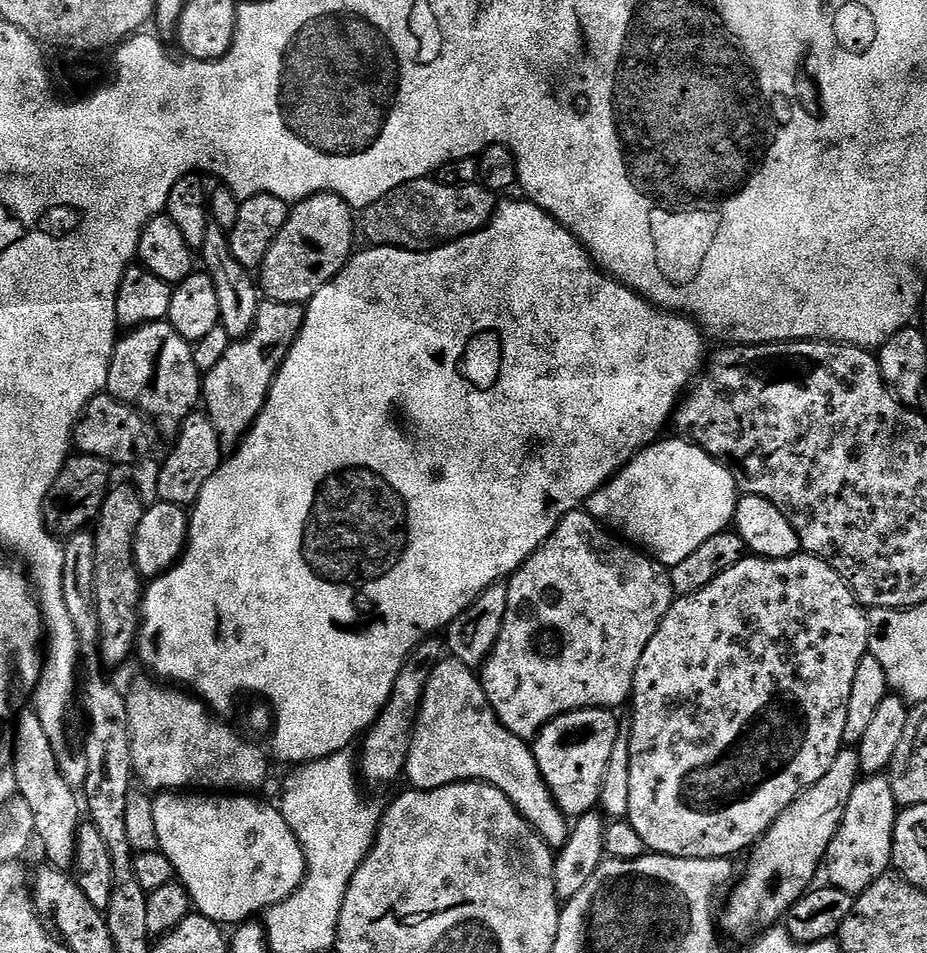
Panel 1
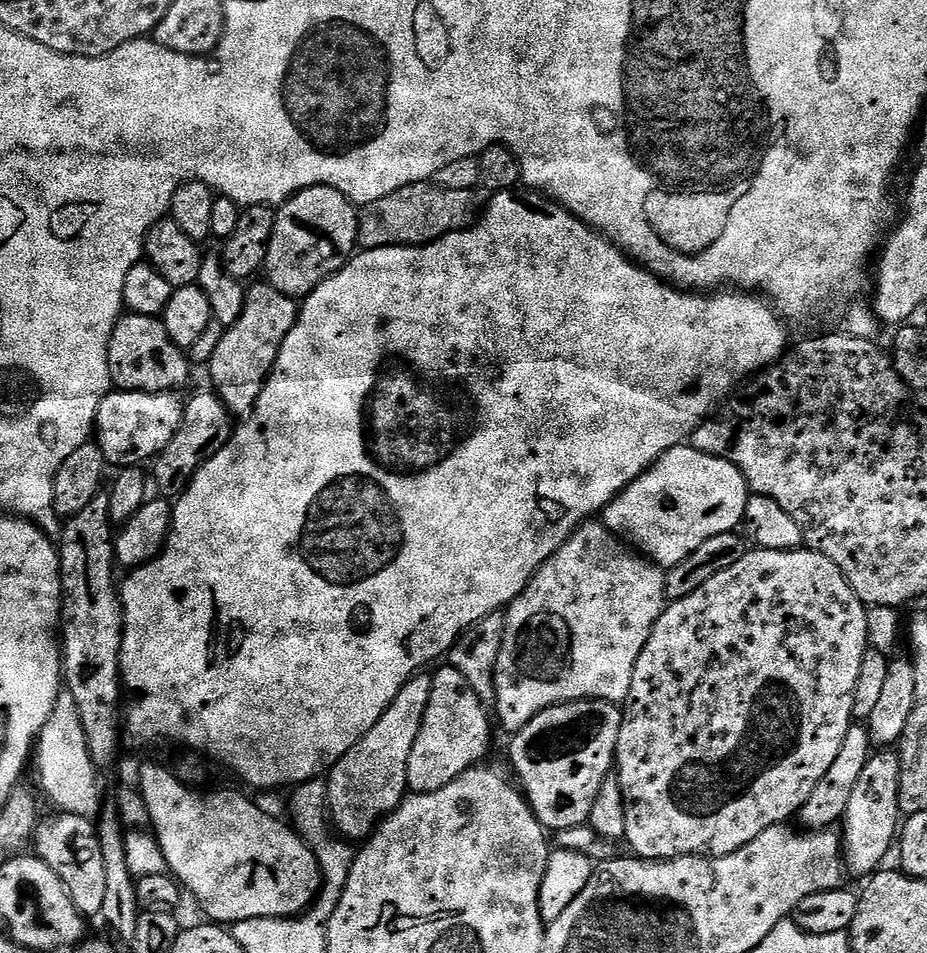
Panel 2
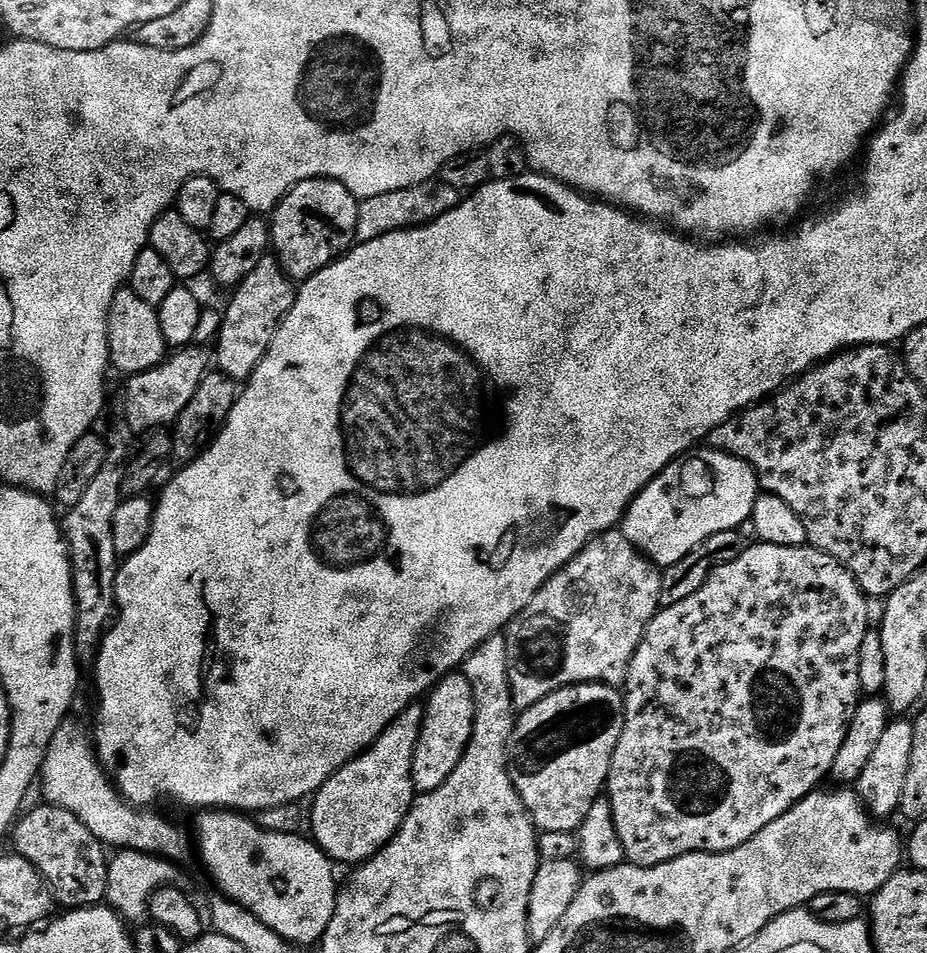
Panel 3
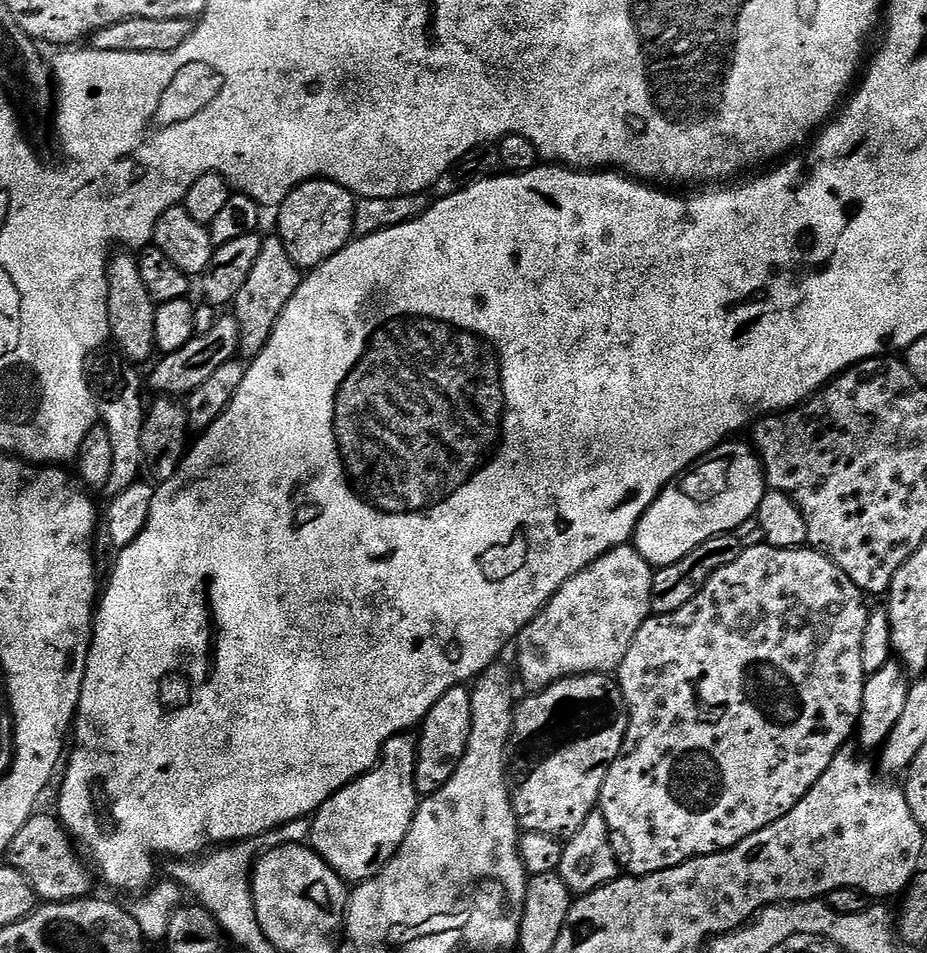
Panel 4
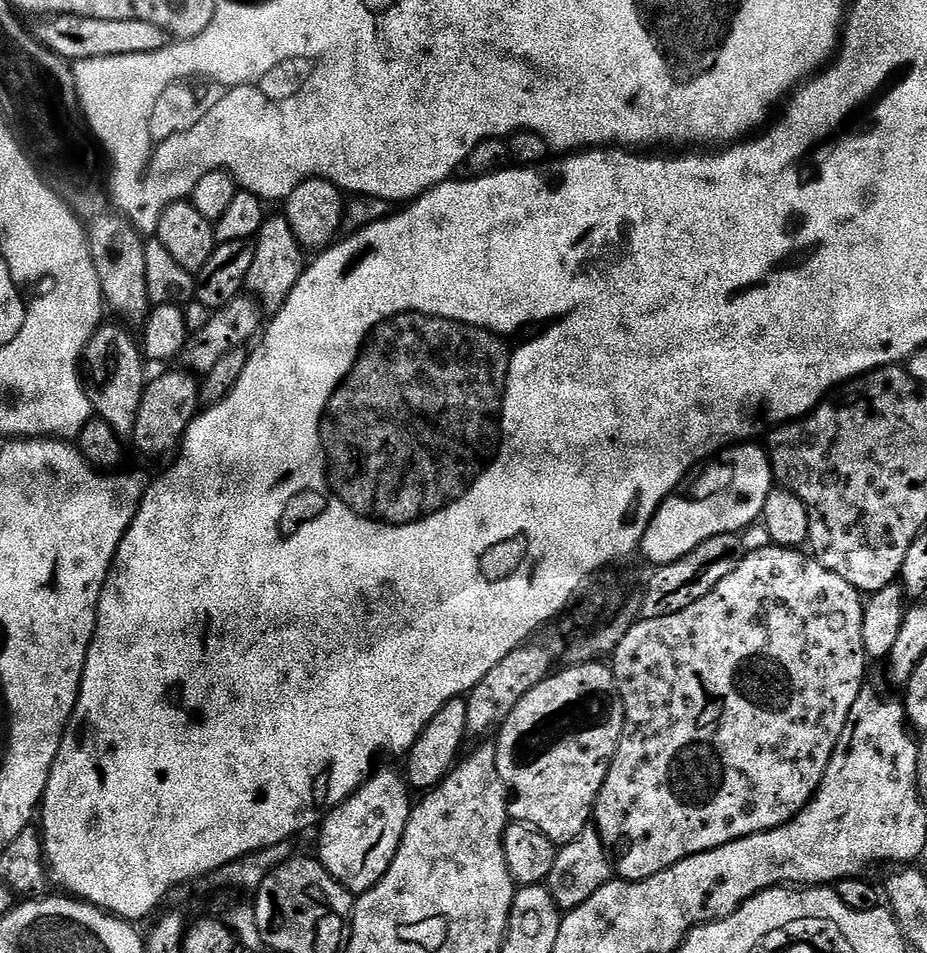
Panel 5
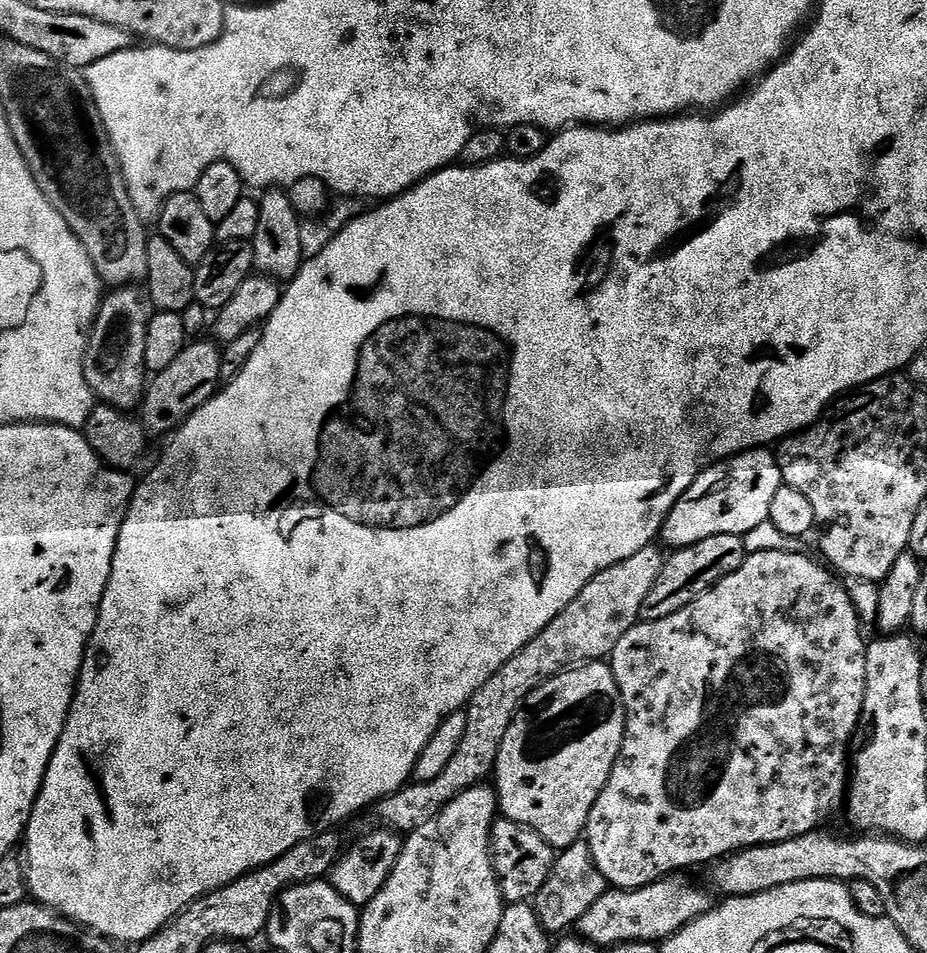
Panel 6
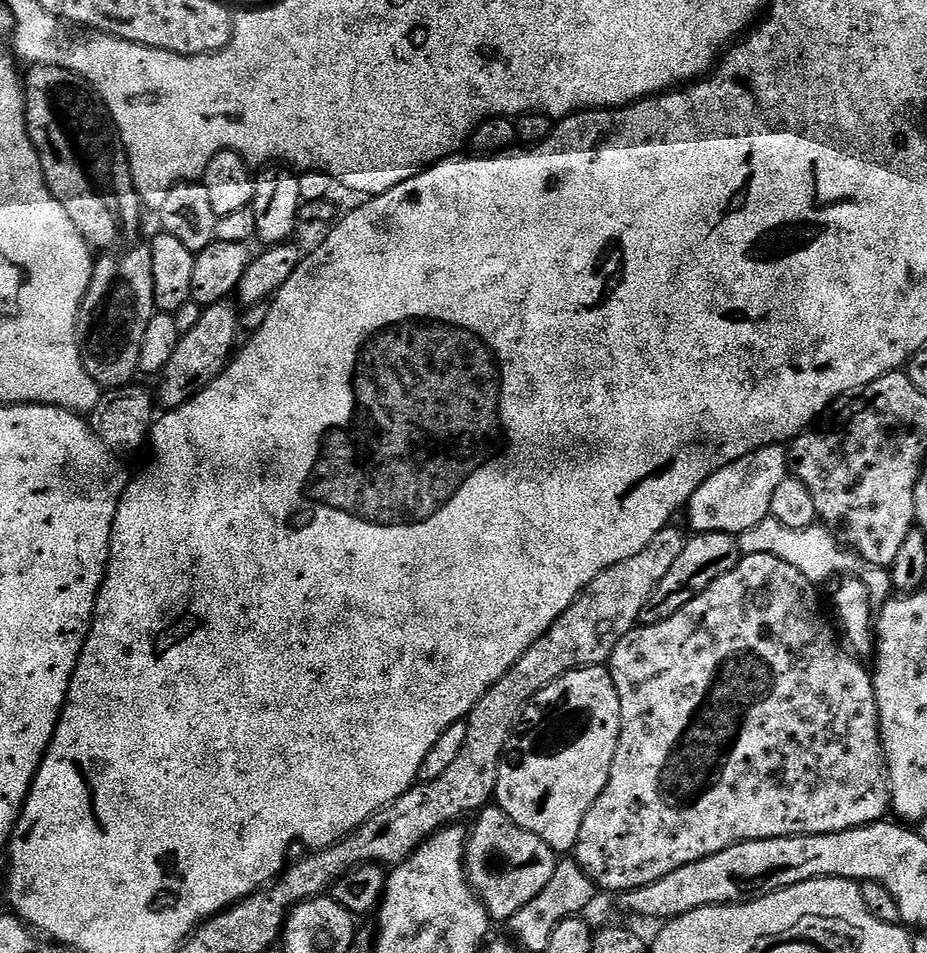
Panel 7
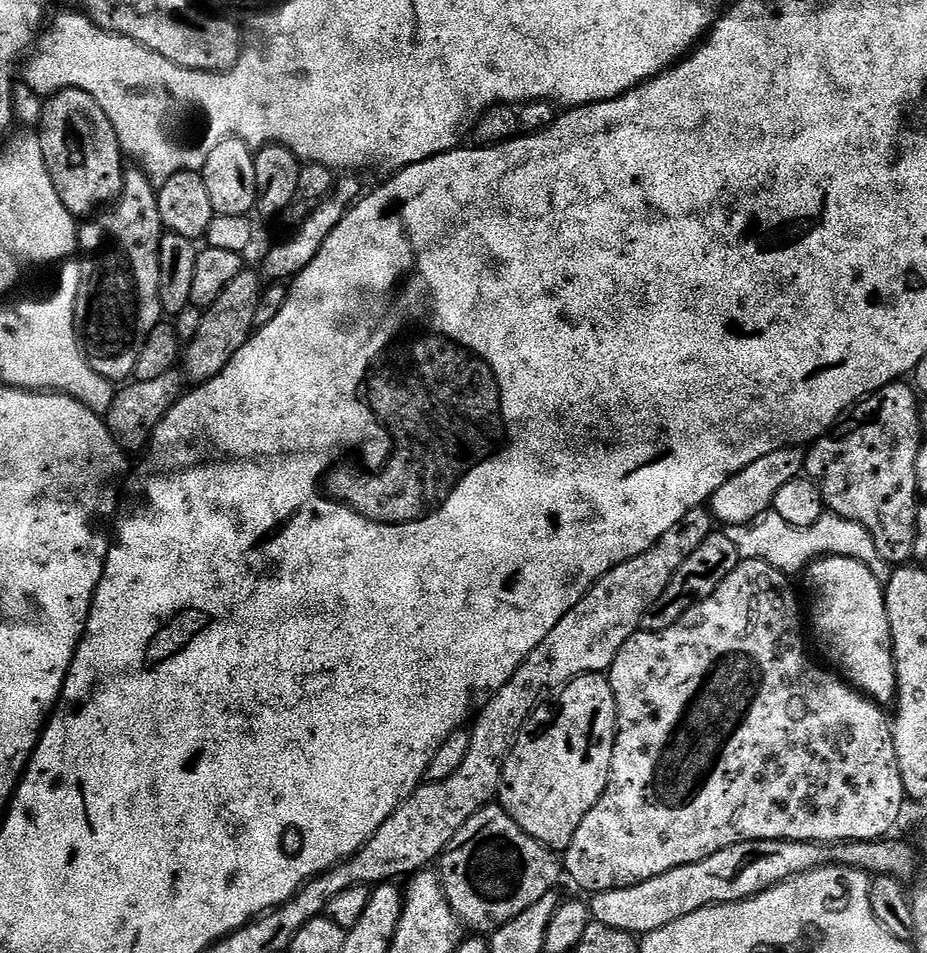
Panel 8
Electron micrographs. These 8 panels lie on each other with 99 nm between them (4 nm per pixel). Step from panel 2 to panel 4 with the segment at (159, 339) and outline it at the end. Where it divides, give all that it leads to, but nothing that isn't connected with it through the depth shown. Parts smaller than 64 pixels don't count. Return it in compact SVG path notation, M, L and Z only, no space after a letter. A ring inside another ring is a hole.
M113 255L108 261L108 327L111 339L116 340L119 351L125 360L141 362L151 361L152 352L157 351L154 338L154 318L158 305L146 294L146 285L142 283L142 274L138 274L138 259L135 255Z

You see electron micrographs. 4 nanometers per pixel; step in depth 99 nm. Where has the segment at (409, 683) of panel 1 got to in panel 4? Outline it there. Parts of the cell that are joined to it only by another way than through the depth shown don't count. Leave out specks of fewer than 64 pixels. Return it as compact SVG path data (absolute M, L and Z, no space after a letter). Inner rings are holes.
M412 734L390 738L380 747L376 765L326 798L311 817L312 851L319 854L349 885L355 886L377 876L386 862L394 858L398 846L402 846L402 838L406 838L410 830L410 822L414 822L418 803L417 743L417 737Z

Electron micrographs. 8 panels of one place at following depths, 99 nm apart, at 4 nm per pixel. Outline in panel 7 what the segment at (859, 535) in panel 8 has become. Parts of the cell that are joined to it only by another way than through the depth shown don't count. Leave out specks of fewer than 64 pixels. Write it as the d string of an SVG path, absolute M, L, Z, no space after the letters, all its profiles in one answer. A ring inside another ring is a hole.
M770 514L762 522L758 522L758 526L739 533L738 539L743 555L774 554L774 558L782 558L782 562L790 562L790 566L802 570L802 574L806 574L808 581L814 585L824 586L827 580L835 581L837 578L860 580L870 594L873 609L883 608L894 595L891 571L865 562L859 552L841 544L829 528L813 526L790 530L790 526L782 526L782 522L778 522Z

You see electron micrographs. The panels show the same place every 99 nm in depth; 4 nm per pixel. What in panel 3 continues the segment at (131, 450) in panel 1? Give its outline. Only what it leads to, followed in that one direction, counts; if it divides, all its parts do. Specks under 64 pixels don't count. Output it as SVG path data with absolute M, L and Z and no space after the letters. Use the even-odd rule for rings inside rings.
M189 346L173 351L163 364L148 372L129 376L124 384L124 420L136 432L151 434L157 430L175 425L176 420L186 410L194 390L210 371L210 352L204 346Z

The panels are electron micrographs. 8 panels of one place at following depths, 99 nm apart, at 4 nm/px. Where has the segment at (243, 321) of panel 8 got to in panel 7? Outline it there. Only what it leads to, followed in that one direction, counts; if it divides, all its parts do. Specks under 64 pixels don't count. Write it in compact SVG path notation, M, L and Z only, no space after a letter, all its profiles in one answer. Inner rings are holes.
M225 302L223 304L207 305L201 311L194 330L181 335L178 350L174 350L170 362L166 362L164 371L159 373L159 407L164 410L171 410L182 406L193 396L196 396L202 390L206 390L206 386L210 386L210 382L217 380L224 373L225 368L228 367L237 351L236 336L238 337L239 332L240 312L235 303Z

